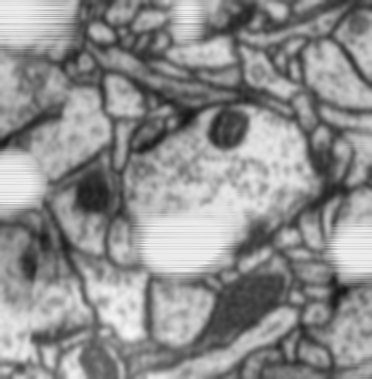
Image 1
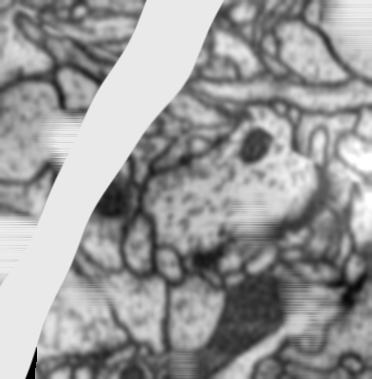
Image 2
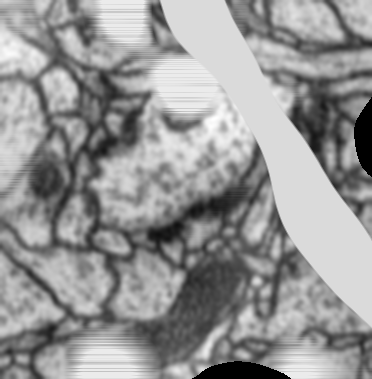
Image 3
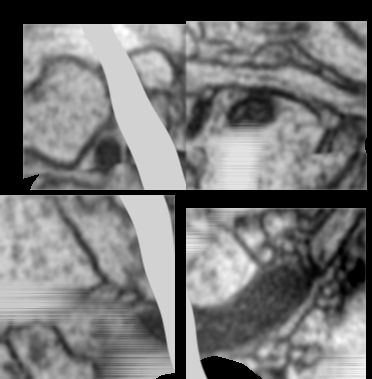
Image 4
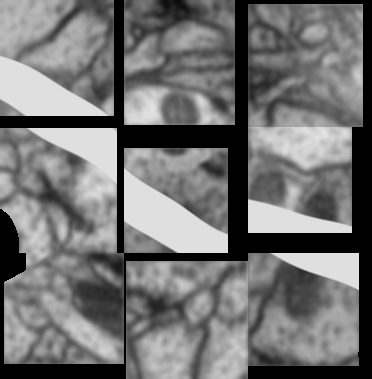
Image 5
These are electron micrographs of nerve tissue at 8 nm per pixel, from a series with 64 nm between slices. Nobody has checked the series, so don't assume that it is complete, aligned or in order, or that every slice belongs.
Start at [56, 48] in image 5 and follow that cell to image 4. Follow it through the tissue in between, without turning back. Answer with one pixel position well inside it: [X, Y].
[323, 39]

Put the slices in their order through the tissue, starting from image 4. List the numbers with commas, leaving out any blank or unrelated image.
4, 3, 2, 1, 5

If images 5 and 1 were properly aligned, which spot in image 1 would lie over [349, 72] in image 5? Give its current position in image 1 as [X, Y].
[22, 82]

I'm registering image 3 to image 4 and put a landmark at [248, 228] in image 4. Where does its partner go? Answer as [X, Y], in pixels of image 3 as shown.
[164, 238]

